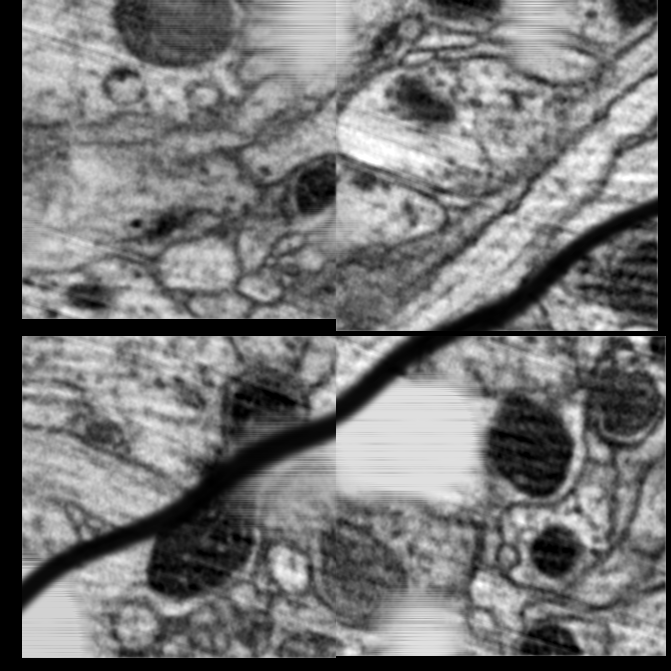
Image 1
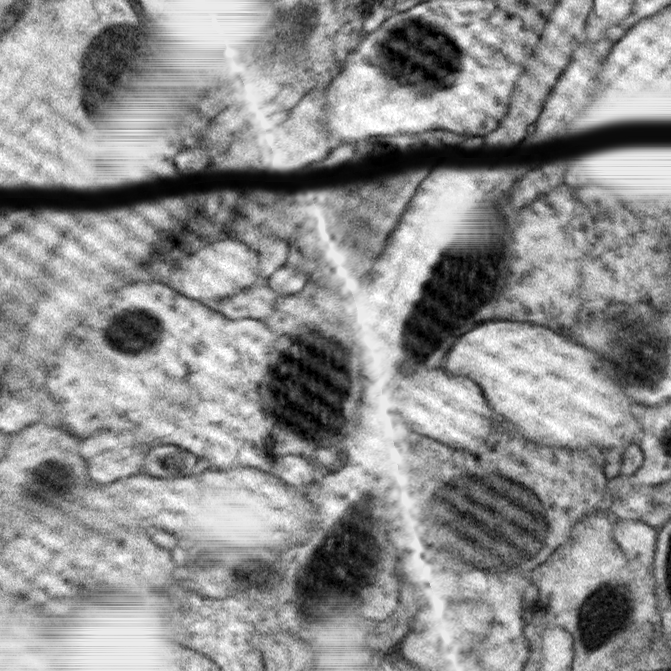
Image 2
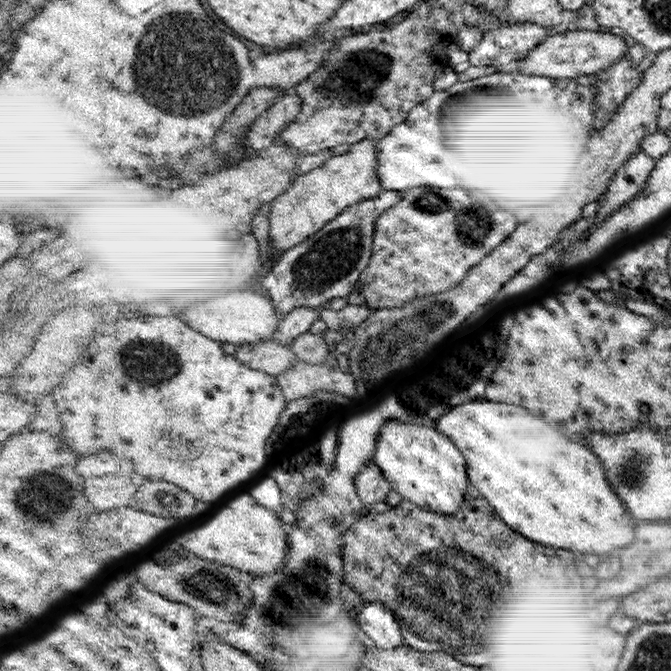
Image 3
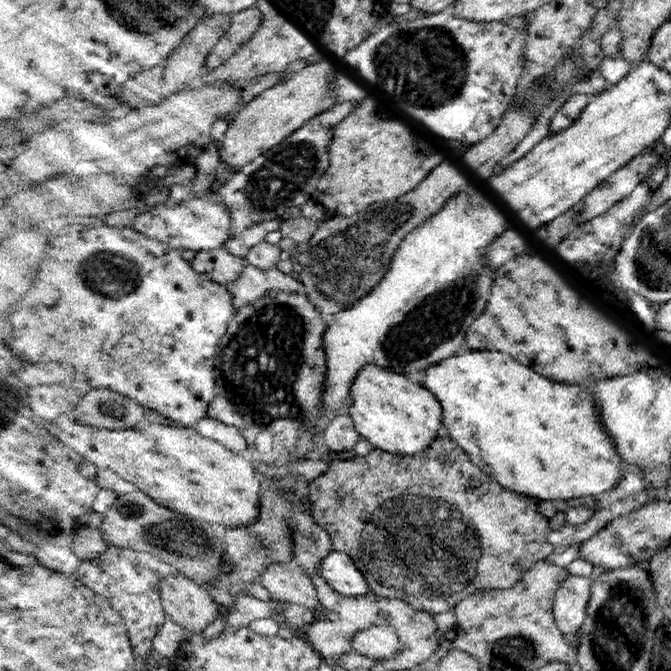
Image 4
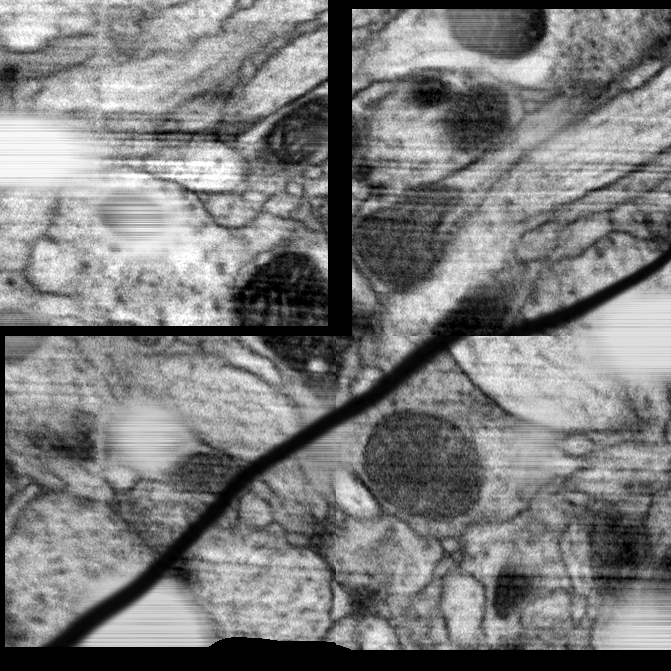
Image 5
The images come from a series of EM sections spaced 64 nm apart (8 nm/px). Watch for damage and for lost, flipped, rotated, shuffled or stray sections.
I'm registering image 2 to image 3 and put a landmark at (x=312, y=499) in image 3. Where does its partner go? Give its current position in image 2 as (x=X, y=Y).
(x=340, y=470)

